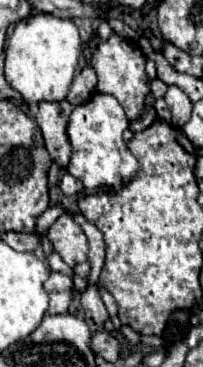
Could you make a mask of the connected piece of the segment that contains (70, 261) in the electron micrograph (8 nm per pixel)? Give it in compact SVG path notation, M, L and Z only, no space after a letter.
M63 213L49 227L47 237L53 245L53 251L57 251L69 267L75 267L77 263L83 263L87 259L87 237L69 213Z

